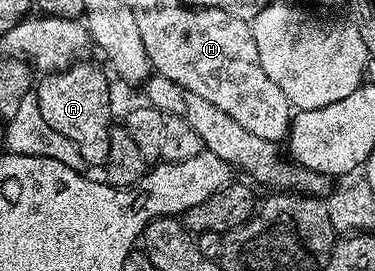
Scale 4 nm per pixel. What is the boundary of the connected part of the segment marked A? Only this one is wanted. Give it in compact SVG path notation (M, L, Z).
M82 60L75 66L69 66L60 72L48 73L36 83L35 93L39 99L39 112L43 112L43 120L55 128L55 132L67 136L75 148L79 148L79 156L90 167L104 167L109 160L111 148L111 127L114 125L113 106L109 103L110 75L92 66L89 60Z

